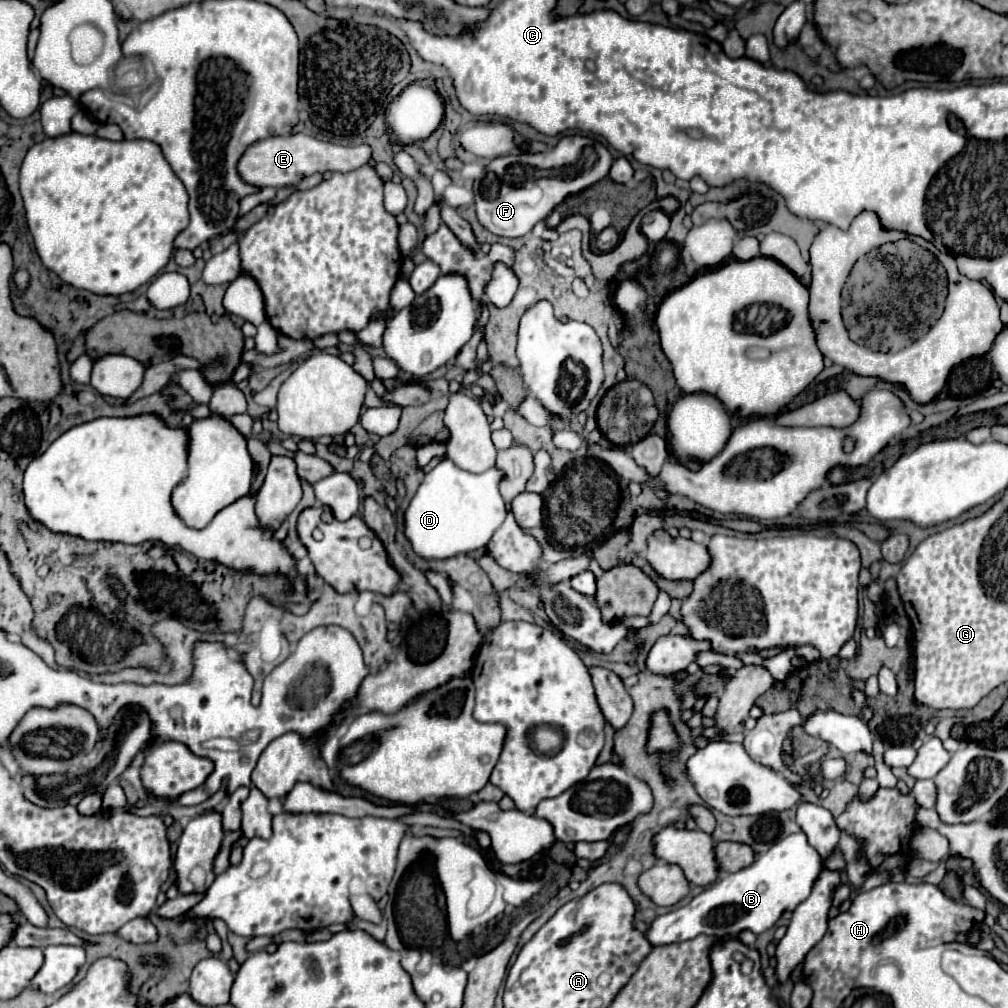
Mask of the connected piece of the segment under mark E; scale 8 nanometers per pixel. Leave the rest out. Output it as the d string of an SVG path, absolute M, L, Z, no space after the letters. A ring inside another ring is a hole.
M297 133L297 135L267 137L267 139L255 141L241 155L237 163L237 173L245 183L253 187L287 187L287 185L297 185L303 177L309 177L313 173L325 173L325 171L347 173L369 161L371 161L369 145L341 147L335 143L317 141L315 137L305 133Z

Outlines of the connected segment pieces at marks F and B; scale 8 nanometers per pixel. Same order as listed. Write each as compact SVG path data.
M573 135L573 137L563 137L557 147L545 153L521 153L521 155L507 155L507 157L497 157L485 167L485 175L479 179L479 185L475 187L475 207L477 207L477 219L479 223L491 231L493 235L499 237L523 237L527 235L535 223L543 221L565 197L575 195L593 183L601 181L603 177L609 175L613 157L607 151L605 145L591 137Z
M803 831L793 833L777 841L767 853L757 855L749 867L729 873L717 883L703 889L685 907L679 907L671 913L657 917L645 931L645 939L653 947L657 947L657 945L689 941L695 939L697 935L725 937L725 935L737 935L741 931L751 931L759 935L769 927L773 927L783 915L783 911L793 911L801 901L805 901L811 895L813 885L823 869L843 871L845 865L847 863L839 847L835 847L833 853L827 859L823 859L809 845L807 835Z

